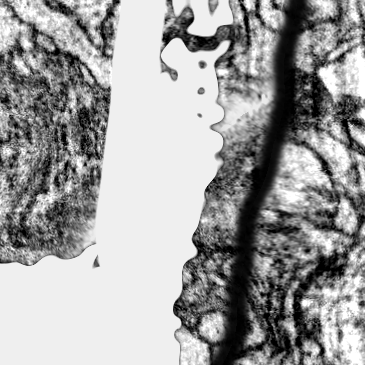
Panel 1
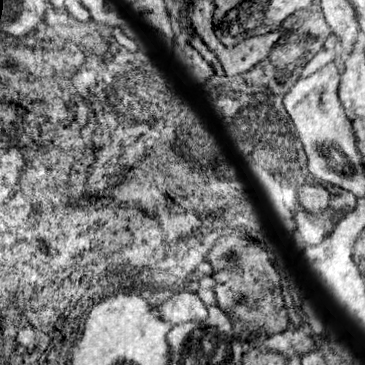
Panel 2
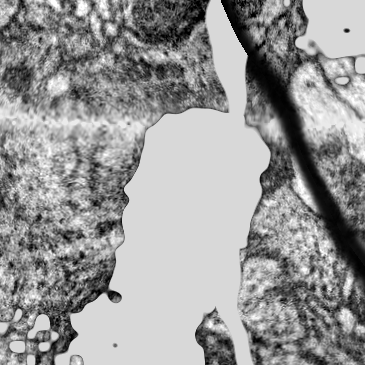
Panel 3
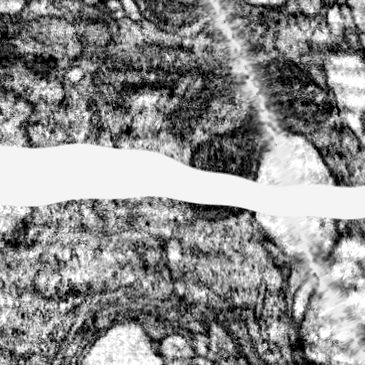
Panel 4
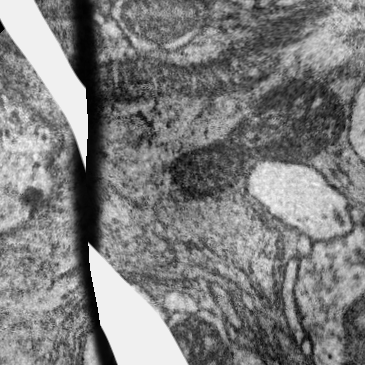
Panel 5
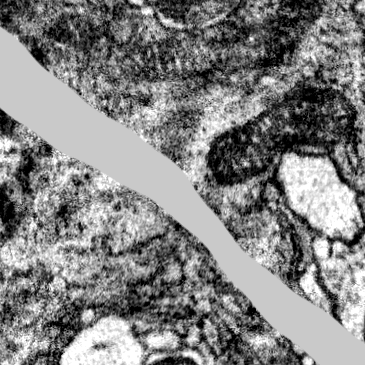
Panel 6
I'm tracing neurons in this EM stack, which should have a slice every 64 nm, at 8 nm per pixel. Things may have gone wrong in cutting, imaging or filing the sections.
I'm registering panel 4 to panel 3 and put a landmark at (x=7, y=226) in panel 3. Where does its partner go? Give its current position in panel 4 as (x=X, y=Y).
(x=11, y=264)

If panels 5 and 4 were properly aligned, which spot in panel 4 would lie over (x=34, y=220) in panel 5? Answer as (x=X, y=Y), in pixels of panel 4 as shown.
(x=24, y=241)

